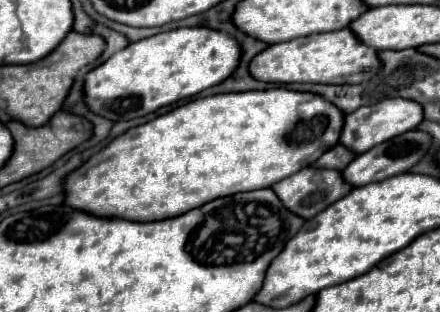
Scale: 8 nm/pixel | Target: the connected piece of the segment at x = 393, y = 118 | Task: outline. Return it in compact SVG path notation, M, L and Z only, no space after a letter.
M392 97L386 101L378 101L376 105L366 105L364 109L356 109L354 113L348 113L344 119L344 129L342 129L342 145L350 147L354 153L364 153L372 149L374 145L380 145L408 129L414 129L422 123L424 119L424 107L418 101L404 99L404 97Z

